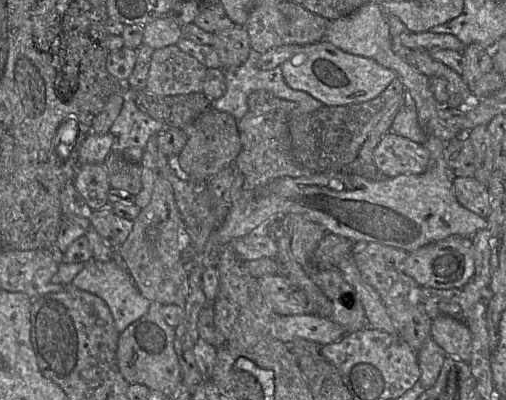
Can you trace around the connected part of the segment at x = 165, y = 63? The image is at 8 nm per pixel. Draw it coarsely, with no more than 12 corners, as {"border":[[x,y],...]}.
{"border":[[177,45],[152,54],[144,89],[202,92],[207,70]]}

